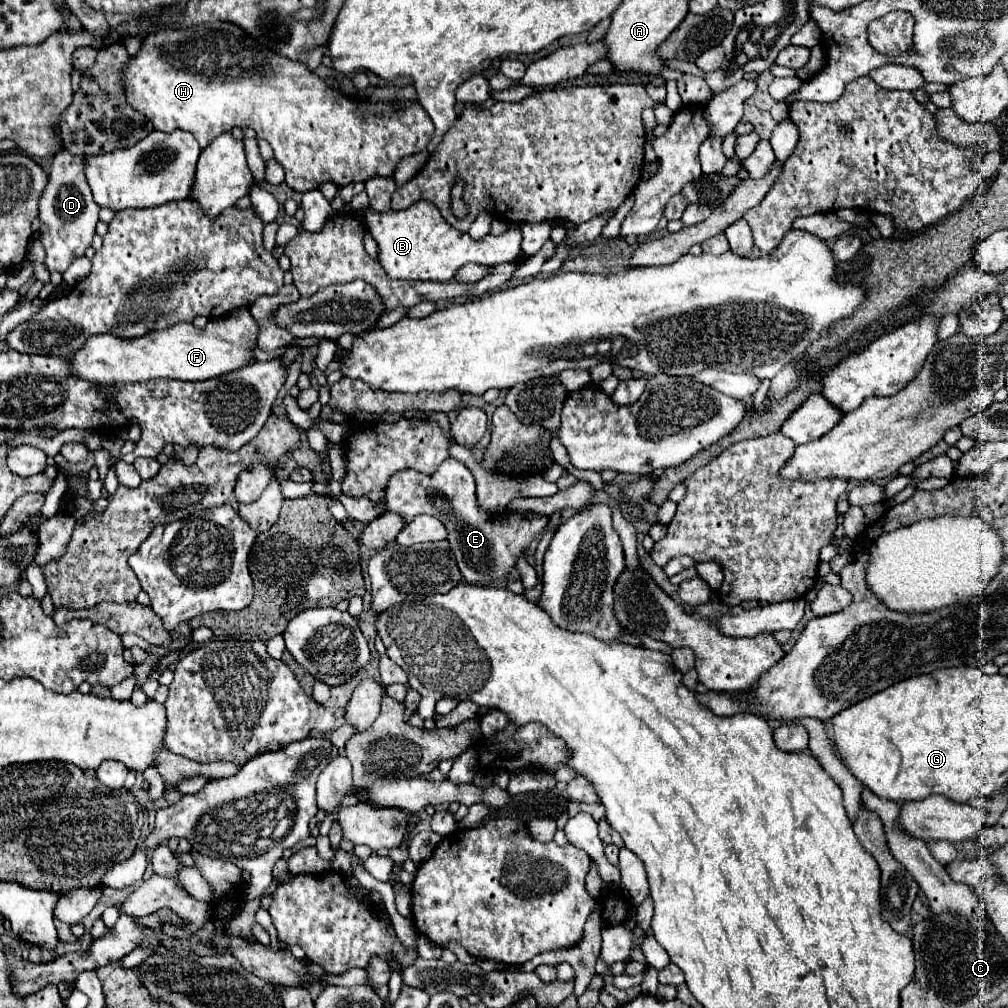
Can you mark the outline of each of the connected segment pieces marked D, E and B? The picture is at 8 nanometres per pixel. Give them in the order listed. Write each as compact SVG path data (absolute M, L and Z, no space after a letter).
M60 150L54 156L48 176L50 180L40 198L40 240L46 250L46 268L50 272L66 272L74 258L84 256L86 248L92 244L94 238L100 206L92 198L84 168L86 168L84 154L76 156L70 154L68 150Z
M446 458L432 474L418 470L396 472L386 486L386 510L400 514L404 522L412 522L420 514L430 514L444 522L450 532L448 542L456 556L458 568L464 580L470 584L512 576L516 558L524 554L530 540L548 524L548 518L536 518L534 514L480 514L476 504L474 476L466 464L454 458Z
M420 200L406 210L372 214L372 218L368 218L368 232L378 242L378 262L384 266L390 278L446 282L454 278L458 268L468 262L492 266L496 262L510 262L520 254L520 230L506 230L500 236L488 234L482 240L474 240L470 234L460 232L444 222L438 208L432 208L432 204L426 200Z

